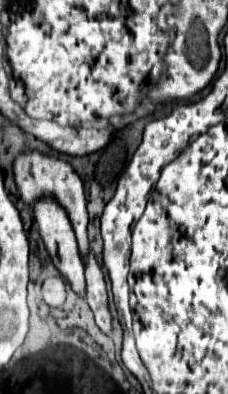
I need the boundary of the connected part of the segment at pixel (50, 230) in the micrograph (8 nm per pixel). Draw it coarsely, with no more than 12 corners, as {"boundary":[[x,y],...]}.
{"boundary":[[41,195],[35,223],[45,247],[71,283],[85,293],[83,261],[71,219],[59,201]]}

